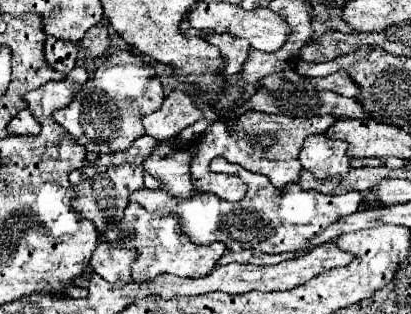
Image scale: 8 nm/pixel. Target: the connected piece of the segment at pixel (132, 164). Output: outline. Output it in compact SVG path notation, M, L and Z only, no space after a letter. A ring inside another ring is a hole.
M145 134L137 138L129 150L115 154L101 154L95 158L93 166L81 166L79 170L73 170L69 174L69 180L79 190L77 198L71 200L73 208L93 224L113 224L113 210L121 210L121 218L123 218L129 194L143 186L143 174L145 174L143 160L145 156L151 154L155 144L159 142Z

